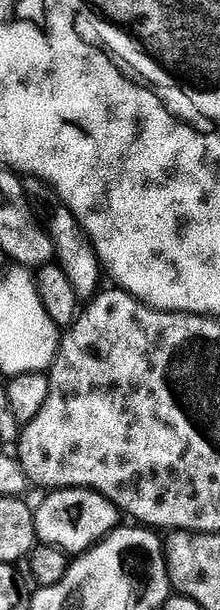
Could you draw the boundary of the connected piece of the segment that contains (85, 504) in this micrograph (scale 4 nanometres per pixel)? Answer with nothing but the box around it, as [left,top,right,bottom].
[35,490,121,556]

